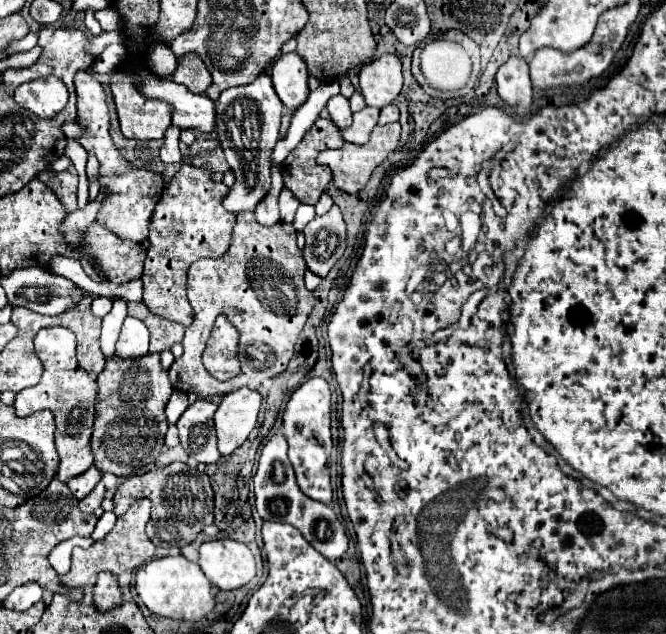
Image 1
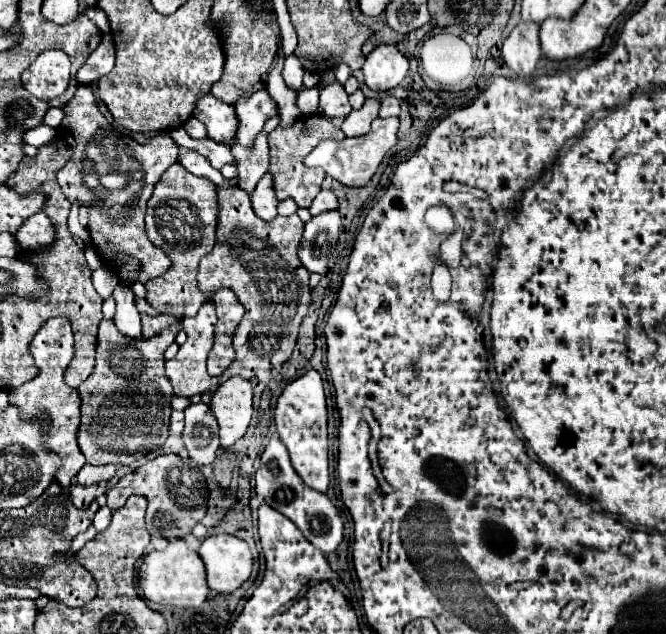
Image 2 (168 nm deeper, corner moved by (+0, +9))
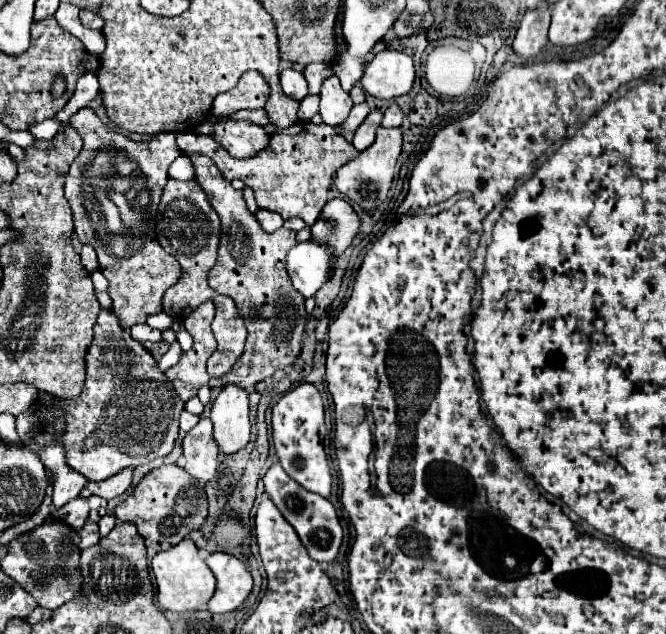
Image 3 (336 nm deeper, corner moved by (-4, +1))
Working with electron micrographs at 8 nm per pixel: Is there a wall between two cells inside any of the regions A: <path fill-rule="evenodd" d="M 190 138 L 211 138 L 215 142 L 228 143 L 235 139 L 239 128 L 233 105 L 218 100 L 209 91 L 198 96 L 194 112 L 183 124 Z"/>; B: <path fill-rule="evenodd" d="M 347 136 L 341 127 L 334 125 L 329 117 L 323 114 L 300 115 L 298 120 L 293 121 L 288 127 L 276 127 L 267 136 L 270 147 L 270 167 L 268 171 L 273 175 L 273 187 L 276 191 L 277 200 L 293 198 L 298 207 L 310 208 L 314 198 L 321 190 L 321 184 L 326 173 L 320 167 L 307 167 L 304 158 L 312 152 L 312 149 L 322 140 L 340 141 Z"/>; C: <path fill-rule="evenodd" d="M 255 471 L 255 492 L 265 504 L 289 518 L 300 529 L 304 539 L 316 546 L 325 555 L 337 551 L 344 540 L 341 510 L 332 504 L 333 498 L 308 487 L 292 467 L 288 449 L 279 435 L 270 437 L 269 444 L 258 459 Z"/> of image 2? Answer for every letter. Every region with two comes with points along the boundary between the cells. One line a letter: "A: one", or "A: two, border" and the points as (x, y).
A: two, border (192, 116), (205, 127), (207, 136)
B: one
C: one

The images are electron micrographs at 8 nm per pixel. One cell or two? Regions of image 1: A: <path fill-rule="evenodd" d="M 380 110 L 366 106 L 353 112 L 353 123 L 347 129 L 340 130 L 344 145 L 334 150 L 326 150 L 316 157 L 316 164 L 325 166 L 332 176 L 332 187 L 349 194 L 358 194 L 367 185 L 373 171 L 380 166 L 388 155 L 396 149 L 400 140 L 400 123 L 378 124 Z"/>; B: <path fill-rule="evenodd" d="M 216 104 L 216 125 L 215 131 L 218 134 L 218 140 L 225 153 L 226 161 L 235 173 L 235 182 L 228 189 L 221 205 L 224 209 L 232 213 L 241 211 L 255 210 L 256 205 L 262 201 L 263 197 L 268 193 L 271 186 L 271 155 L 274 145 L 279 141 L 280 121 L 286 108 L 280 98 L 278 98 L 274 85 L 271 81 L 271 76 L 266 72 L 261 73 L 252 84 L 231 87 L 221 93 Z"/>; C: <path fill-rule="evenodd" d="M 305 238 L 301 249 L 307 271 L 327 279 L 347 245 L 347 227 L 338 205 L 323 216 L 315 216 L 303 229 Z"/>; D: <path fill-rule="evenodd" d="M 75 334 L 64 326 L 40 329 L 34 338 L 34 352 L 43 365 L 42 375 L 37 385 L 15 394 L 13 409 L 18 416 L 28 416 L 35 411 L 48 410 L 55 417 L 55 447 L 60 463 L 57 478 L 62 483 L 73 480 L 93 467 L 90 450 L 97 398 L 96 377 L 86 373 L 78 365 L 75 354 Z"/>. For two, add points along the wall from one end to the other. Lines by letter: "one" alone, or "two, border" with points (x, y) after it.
A: two, border (377, 123), (371, 130), (365, 143), (345, 142)
B: one
C: one
D: one

